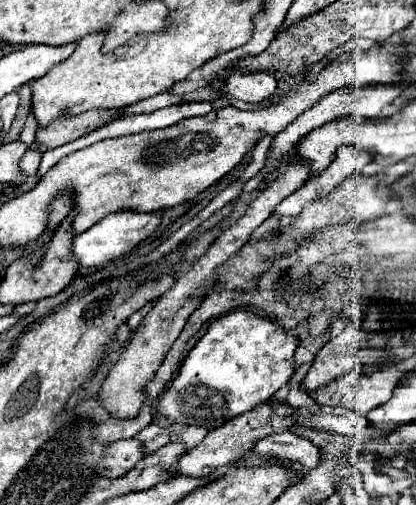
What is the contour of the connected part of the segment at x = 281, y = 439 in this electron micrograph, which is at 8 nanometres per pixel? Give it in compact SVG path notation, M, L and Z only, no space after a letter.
M290 431L284 433L274 433L264 439L258 439L254 445L254 451L258 455L276 455L276 457L286 457L292 461L300 461L306 471L312 470L320 464L320 449L314 447L308 439L298 437Z

